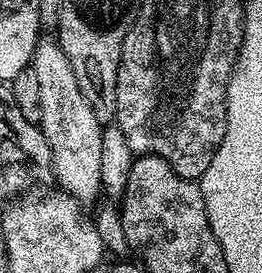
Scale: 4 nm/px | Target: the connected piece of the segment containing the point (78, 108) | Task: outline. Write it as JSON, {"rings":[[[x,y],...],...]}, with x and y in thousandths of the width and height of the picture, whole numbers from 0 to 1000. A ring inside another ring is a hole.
{"rings":[[[153,150],[134,176],[134,209],[118,220],[145,275],[145,319],[156,322],[156,440],[145,465],[195,546],[195,630],[206,663],[225,663],[221,692],[282,725],[305,747],[374,744],[385,725],[385,498],[393,462],[355,425],[355,403],[309,352],[294,322],[294,278],[279,278],[279,234],[225,172],[221,150]]]}

